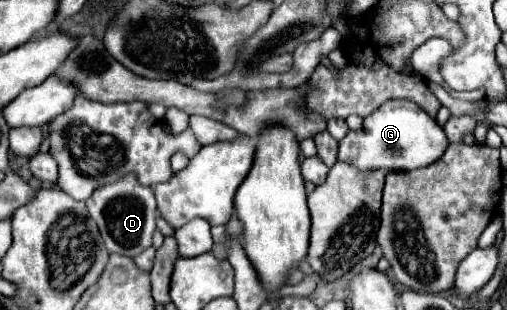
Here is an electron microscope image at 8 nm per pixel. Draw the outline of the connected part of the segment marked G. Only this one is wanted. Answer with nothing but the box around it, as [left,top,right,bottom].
[339,100,449,170]

